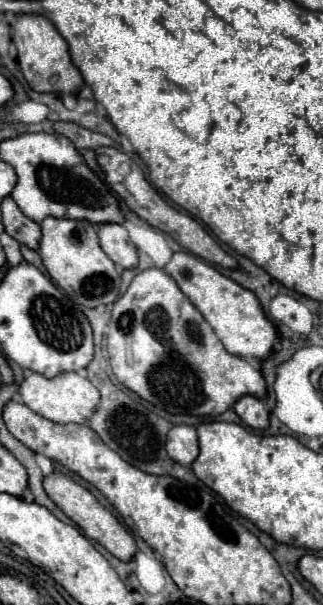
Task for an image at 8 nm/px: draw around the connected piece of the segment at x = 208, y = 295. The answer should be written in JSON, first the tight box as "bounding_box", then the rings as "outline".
{"bounding_box":[164,252,278,360],"outline":[[[174,252],[172,260],[164,266],[164,272],[176,280],[178,288],[200,310],[200,314],[214,328],[216,336],[220,338],[220,342],[230,354],[250,356],[256,360],[262,360],[262,356],[268,356],[278,334],[274,324],[262,312],[258,298],[250,290],[242,288],[234,280],[220,274],[214,266],[206,264],[202,258],[188,252]]]}

